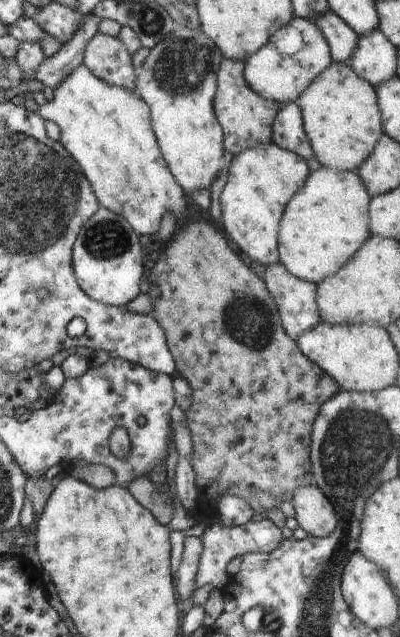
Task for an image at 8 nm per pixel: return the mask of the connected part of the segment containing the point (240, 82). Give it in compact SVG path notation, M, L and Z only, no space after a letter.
M223 57L216 73L216 80L218 84L213 107L224 133L224 151L236 156L257 144L271 144L272 125L280 110L280 103L262 98L250 88L244 76L244 62L241 60Z

